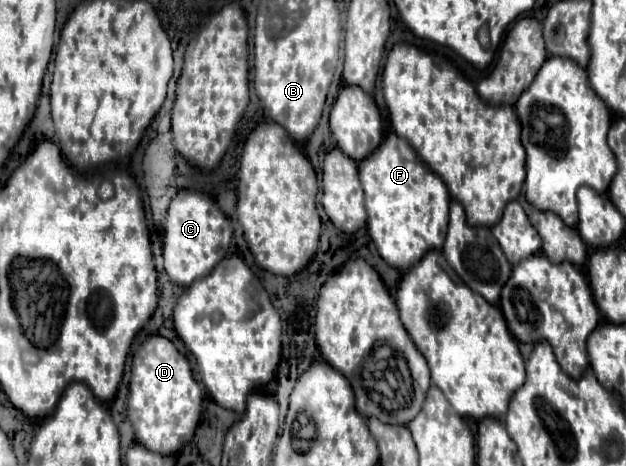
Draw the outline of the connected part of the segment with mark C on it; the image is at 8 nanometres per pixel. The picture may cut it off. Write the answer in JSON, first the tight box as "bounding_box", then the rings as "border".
{"bounding_box":[162,189,232,287],"border":[[[180,189],[172,197],[168,205],[162,245],[164,269],[172,283],[190,287],[194,281],[202,279],[222,257],[226,257],[230,241],[232,241],[230,219],[220,211],[218,203],[210,195],[192,189]]]}

